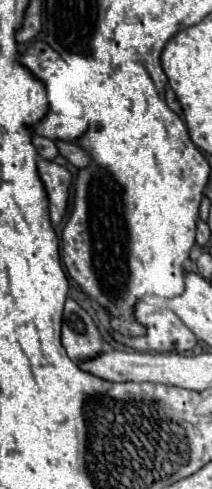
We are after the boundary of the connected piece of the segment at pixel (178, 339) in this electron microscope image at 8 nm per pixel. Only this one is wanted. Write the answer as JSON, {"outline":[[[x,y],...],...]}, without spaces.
{"outline":[[[138,302],[136,320],[144,324],[148,330],[138,338],[124,338],[114,334],[114,338],[134,350],[144,352],[186,352],[196,346],[196,336],[172,310],[162,306],[152,306],[146,302]]]}

